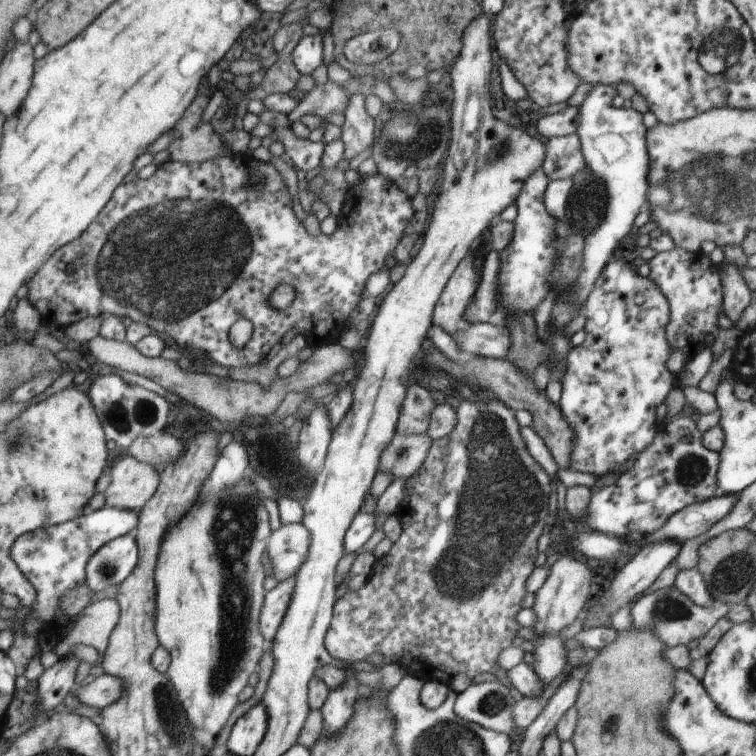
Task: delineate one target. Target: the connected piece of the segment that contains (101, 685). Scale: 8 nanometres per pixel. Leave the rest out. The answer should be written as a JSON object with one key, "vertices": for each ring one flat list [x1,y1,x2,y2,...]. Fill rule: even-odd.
{"vertices":[[102,676,92,686,78,685,74,690,74,696,83,704,96,706,96,708,108,708,114,702,118,702,126,694,126,682,120,676]]}

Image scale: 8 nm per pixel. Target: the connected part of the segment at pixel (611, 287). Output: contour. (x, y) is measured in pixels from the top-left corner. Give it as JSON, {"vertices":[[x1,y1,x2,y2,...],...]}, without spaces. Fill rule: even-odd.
{"vertices":[[610,256,610,262,608,266,602,272,602,276,598,279,596,285,592,289,592,292,586,300,586,312,587,315,583,317,586,332,586,340,582,342,580,346,573,347,568,353,568,365,566,366,566,372,561,380,562,383,562,398,558,404,562,416,566,418,566,422,572,426,572,436,574,436,574,446,572,446,572,454,570,454,570,467,576,471,592,472,596,474,596,478,601,478,602,475,608,474,615,469,623,468,626,462,634,456,634,454,642,453,642,450,646,450,648,446,653,444,654,438,664,429,664,422,662,418,658,418,658,406,662,406,663,403,673,402,670,399,670,394,674,394,674,390,678,390,679,379,684,378,683,372,674,373,674,370,670,370,670,356,672,354,670,350,669,339,665,335,665,327,670,322,670,307,669,302,666,300,664,294,660,292,660,288,650,280,650,278,642,278,638,276,637,268,634,265,626,263,624,258,620,256]]}

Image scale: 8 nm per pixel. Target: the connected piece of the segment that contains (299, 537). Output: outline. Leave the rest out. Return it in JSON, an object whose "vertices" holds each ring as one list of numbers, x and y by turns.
{"vertices":[[304,523,284,524,275,530,269,539,270,561,273,578,279,583,300,572,309,555,312,545,312,532]]}

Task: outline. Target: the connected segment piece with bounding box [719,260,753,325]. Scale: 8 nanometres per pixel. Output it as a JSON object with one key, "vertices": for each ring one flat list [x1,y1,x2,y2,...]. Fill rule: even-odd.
{"vertices":[[725,260,722,268,719,269,723,271,722,287,725,290,724,312,735,325,742,318,744,310,748,308,753,297,751,291,748,290,748,286,746,286,746,280,742,278,742,272,737,264]]}

